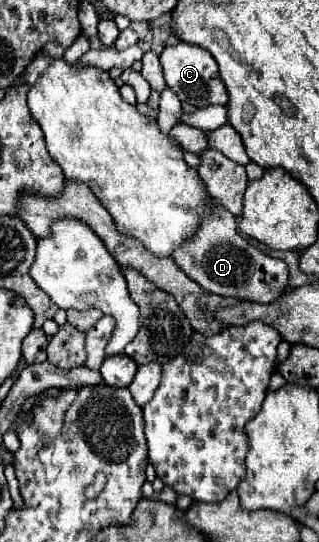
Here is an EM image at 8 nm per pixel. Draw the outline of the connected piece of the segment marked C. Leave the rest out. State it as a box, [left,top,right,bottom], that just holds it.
[161,42,229,108]

